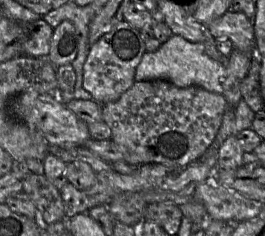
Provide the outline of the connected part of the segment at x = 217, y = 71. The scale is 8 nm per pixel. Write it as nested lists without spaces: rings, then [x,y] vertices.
[[[172,35],[155,52],[146,52],[136,68],[136,81],[164,80],[180,87],[200,87],[216,94],[223,93],[225,67],[212,59],[202,44],[192,43],[178,35]]]

